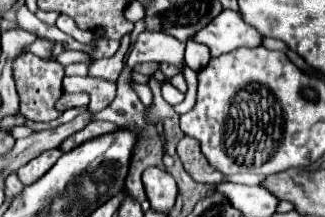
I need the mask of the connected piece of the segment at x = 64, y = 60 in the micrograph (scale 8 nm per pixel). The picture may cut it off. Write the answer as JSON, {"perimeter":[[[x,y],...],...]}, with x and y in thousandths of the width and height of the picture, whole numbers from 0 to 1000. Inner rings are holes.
{"perimeter":[[[194,235],[188,253],[157,253],[157,263],[138,263],[138,272],[145,281],[175,281],[188,300],[212,300],[212,290],[231,290],[231,281],[280,290],[280,272],[262,244],[243,244],[243,235]]]}

